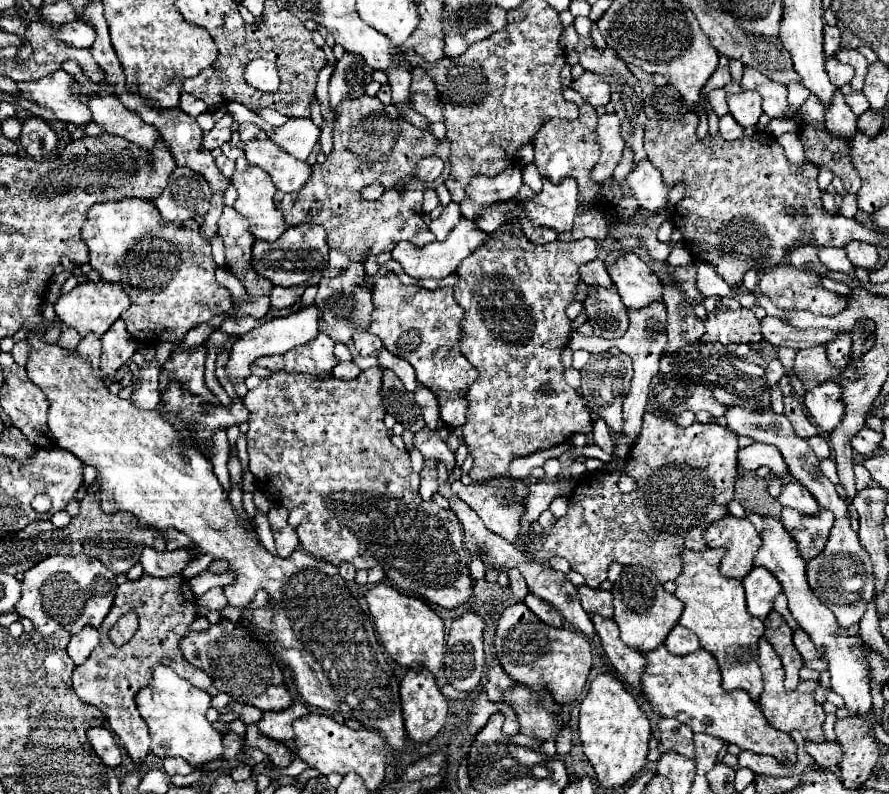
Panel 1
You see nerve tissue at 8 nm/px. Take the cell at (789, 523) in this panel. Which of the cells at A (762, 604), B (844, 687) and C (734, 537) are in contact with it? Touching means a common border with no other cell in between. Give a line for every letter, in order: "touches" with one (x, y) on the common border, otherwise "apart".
A: apart
B: touches (793, 540)
C: apart

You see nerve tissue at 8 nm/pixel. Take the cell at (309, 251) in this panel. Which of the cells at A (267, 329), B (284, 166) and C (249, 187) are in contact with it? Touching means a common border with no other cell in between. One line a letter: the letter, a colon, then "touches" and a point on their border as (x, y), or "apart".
A: apart
B: apart
C: touches (274, 240)

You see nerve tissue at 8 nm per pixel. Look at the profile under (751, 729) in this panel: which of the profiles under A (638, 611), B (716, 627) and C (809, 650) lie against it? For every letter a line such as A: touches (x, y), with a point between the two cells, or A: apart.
A: touches (653, 649)
B: touches (720, 676)
C: apart

